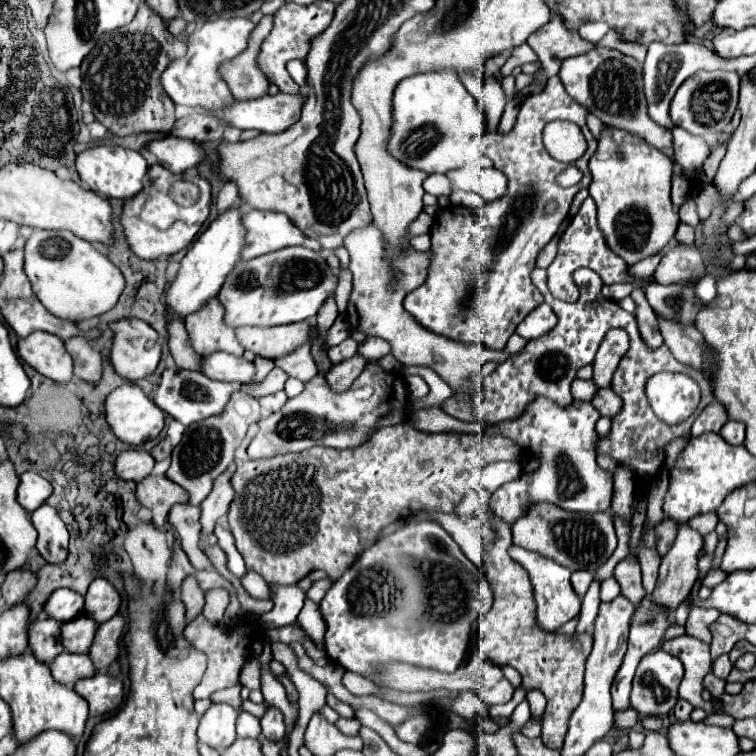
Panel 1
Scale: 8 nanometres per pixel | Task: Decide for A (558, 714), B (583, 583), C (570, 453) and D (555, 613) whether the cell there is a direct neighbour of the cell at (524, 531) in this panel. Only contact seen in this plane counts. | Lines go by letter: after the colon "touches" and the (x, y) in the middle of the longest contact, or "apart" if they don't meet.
A: touches (511, 534)
B: touches (584, 569)
C: touches (559, 507)
D: touches (543, 556)

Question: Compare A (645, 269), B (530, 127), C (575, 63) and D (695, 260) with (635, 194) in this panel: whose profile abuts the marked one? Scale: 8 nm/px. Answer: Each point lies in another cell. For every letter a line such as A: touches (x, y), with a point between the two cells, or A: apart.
A: touches (645, 257)
B: touches (588, 162)
C: touches (642, 139)
D: touches (668, 244)

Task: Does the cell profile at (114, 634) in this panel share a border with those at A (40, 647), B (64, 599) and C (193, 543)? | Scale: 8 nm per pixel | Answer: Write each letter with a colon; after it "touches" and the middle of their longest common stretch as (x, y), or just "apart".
A: apart
B: apart
C: apart

